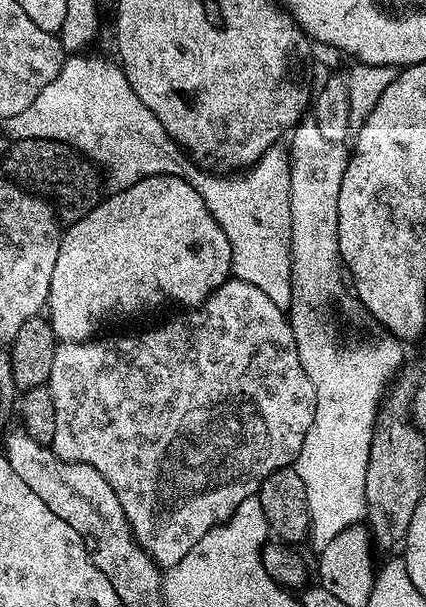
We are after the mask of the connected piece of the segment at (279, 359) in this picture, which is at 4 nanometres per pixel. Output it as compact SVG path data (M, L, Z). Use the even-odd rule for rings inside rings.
M231 276L218 290L211 292L202 306L181 313L185 314L154 330L125 334L106 346L98 340L61 342L51 363L51 376L47 383L51 400L55 400L55 436L51 443L53 453L65 462L78 462L95 468L95 472L99 472L103 480L115 488L119 504L123 504L123 512L133 529L133 538L162 568L179 564L179 560L183 560L183 556L195 548L204 534L226 522L237 511L239 504L243 504L243 500L254 497L271 472L281 470L284 466L293 466L299 456L299 448L303 448L307 428L311 428L311 420L315 420L315 384L307 380L307 372L303 372L303 364L299 362L299 351L286 311L279 309L265 293L259 292L255 284Z

